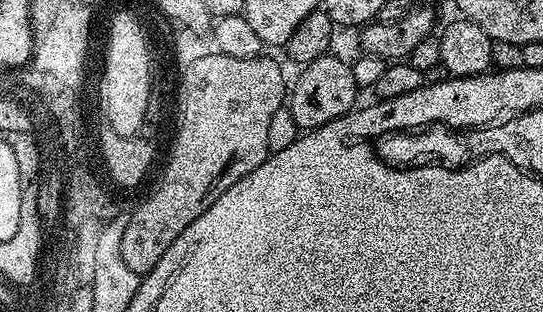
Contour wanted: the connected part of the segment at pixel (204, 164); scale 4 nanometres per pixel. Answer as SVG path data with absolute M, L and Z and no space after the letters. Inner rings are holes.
M231 57L231 59L208 58L189 67L186 80L182 84L180 95L180 131L178 131L178 147L175 148L175 164L162 188L154 199L148 198L143 208L136 207L129 212L126 228L120 237L120 254L124 257L124 265L132 269L140 277L145 277L159 266L164 253L170 251L173 243L186 234L187 228L193 226L195 220L201 218L204 211L210 210L212 203L224 195L232 186L241 184L271 154L268 147L268 125L272 115L284 106L288 95L288 79L282 76L282 67L274 59L259 57Z

